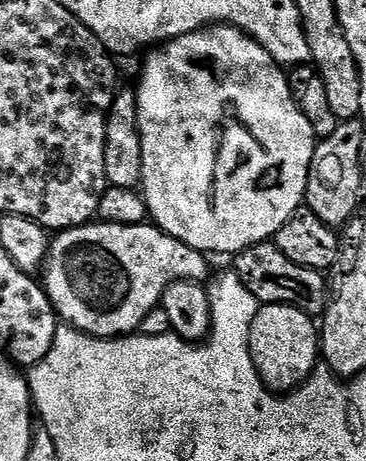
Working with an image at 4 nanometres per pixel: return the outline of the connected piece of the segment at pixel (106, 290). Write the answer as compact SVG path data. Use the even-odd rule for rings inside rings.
M88 223L54 234L51 250L48 251L41 270L41 284L47 290L47 298L51 300L60 322L70 323L73 328L87 333L90 337L114 339L134 334L145 319L145 315L160 308L165 291L173 283L206 282L212 276L211 265L207 261L210 261L208 254L181 243L181 239L163 232L154 223L141 225Z

